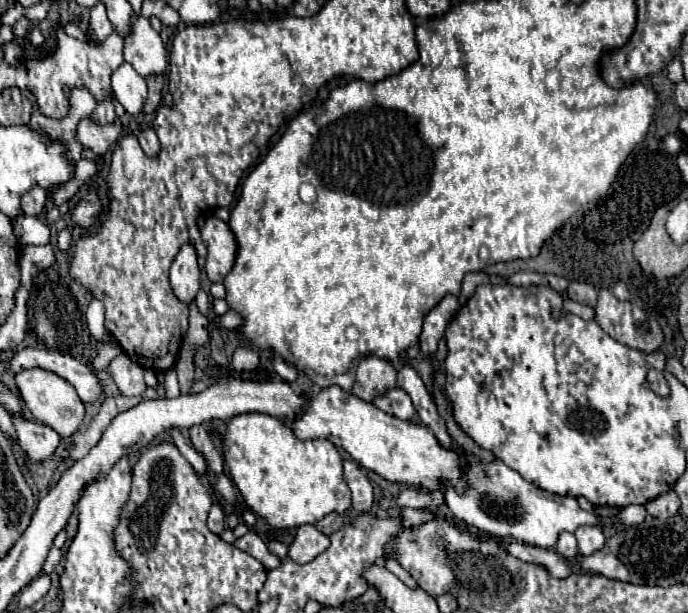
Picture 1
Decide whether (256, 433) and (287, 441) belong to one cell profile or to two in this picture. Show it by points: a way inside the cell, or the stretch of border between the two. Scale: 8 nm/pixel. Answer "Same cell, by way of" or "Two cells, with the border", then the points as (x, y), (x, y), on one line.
Same cell, by way of (271, 442)

